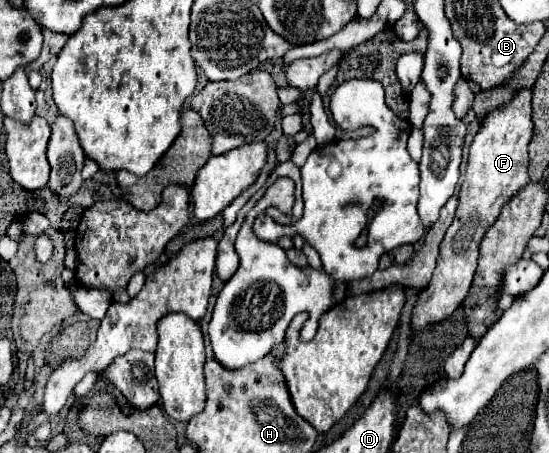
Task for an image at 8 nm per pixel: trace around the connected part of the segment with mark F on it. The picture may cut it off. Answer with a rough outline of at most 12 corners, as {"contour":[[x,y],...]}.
{"contour":[[532,91],[480,125],[412,331],[468,295],[480,241],[528,183]]}

